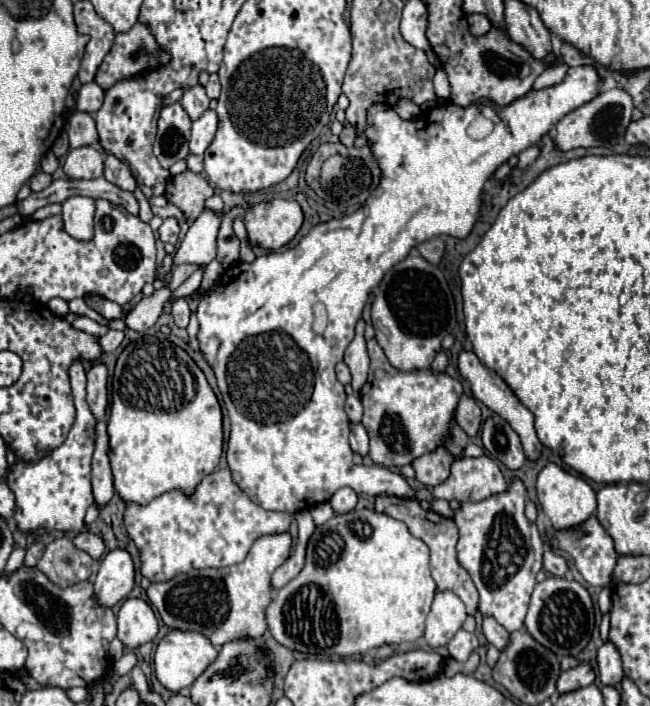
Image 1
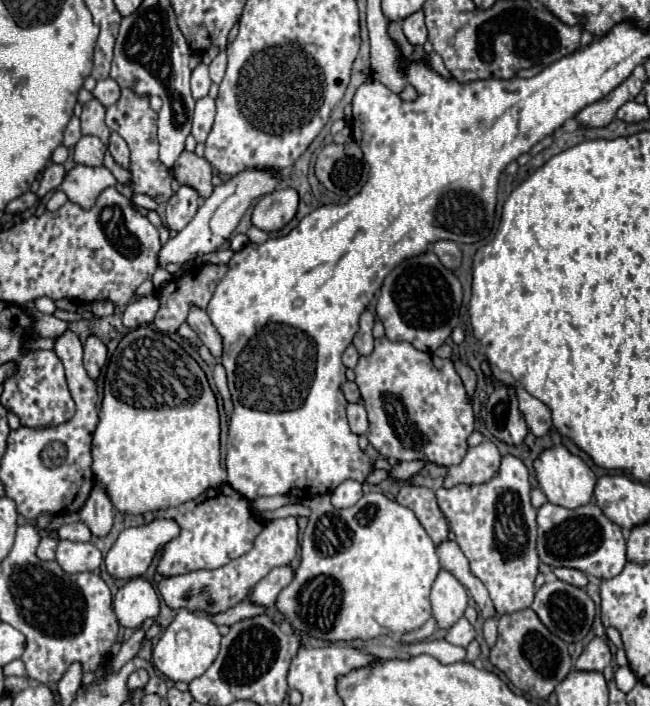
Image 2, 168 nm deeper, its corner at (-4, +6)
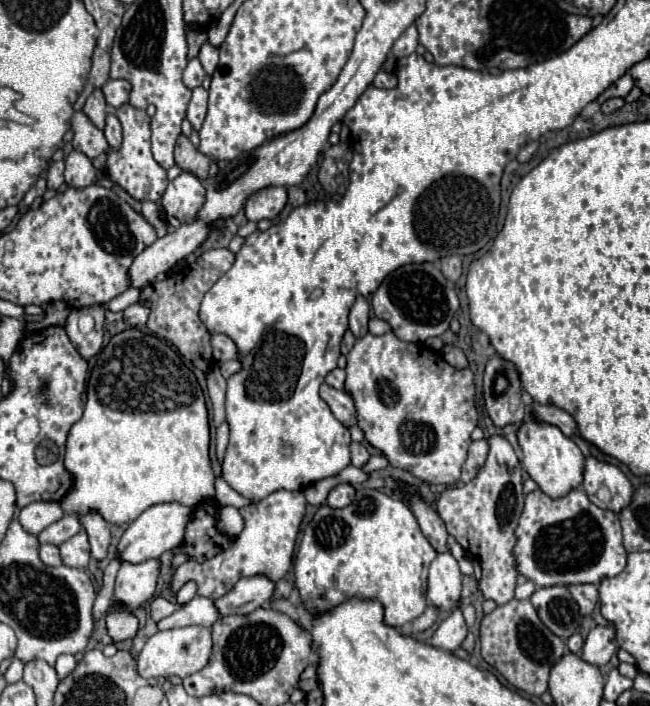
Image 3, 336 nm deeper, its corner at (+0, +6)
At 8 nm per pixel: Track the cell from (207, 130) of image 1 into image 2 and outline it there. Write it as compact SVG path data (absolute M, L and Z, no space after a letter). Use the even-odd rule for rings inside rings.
M202 97L196 101L196 111L194 111L194 123L192 123L192 135L198 143L204 143L212 123L216 117L216 103L212 97Z

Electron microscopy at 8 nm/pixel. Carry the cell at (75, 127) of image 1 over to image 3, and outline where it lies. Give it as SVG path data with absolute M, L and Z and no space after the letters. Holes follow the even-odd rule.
M100 87L88 97L88 101L84 105L84 113L92 119L94 125L98 125L100 129L104 127L104 119L106 119L106 99L104 99Z

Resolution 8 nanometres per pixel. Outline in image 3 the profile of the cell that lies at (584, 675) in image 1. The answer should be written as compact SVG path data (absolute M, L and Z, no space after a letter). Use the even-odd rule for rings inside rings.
M596 625L584 643L582 649L582 659L592 663L592 665L606 665L610 661L610 657L614 655L614 649L618 649L616 643L616 633L612 625Z

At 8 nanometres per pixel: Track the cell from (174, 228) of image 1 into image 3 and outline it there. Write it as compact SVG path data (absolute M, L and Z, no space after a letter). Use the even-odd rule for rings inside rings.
M182 171L174 181L168 183L168 189L162 195L162 207L166 211L166 221L172 227L194 223L200 207L204 205L206 189L202 181Z

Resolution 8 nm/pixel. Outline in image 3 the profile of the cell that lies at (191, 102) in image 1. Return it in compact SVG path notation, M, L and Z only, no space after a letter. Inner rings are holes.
M198 59L188 61L188 65L186 65L186 69L184 69L184 85L186 85L188 89L200 87L202 81L204 81L204 77L206 77L206 73L204 73L204 69L202 69L202 63L200 63Z

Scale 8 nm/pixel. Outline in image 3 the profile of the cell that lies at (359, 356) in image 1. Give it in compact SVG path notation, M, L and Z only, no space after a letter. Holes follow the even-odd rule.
M356 297L352 309L350 309L350 331L356 337L362 337L368 333L370 318L370 305L364 297Z

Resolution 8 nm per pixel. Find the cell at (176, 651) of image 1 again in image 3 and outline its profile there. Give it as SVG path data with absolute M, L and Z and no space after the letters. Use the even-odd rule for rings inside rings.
M190 625L190 627L180 627L180 629L168 629L168 631L158 631L152 635L144 649L136 655L138 663L138 673L144 679L152 677L188 677L202 667L206 667L210 659L210 649L212 649L212 631L202 625Z

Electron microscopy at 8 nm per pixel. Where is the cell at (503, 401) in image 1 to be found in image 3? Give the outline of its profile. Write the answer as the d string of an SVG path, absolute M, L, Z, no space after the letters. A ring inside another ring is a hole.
M534 403L534 405L532 405L532 413L534 413L536 419L560 427L560 431L562 431L564 435L568 435L568 437L578 431L574 417L572 417L570 413L566 413L564 409L560 409L560 407L554 407L554 405L536 405L536 403Z

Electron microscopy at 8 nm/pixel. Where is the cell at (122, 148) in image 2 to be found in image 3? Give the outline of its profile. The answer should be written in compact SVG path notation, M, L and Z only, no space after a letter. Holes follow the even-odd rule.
M108 115L106 117L106 127L104 127L104 135L110 143L110 149L118 149L120 143L122 143L122 127L120 127L120 121L116 115Z

